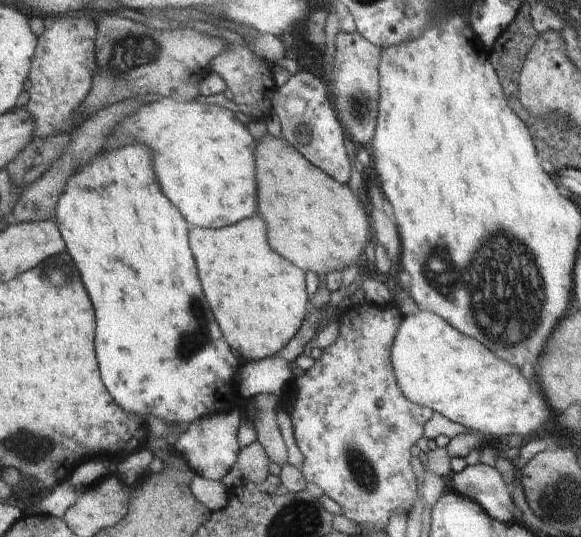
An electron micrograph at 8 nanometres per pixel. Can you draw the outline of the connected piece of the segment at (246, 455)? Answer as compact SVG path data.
M258 441L242 448L237 463L245 482L262 484L270 476L272 460Z

